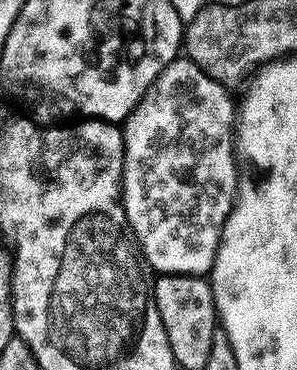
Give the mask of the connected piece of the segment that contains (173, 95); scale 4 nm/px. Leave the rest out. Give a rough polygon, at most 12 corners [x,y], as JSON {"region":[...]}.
{"region":[[185,56],[124,123],[145,265],[209,275],[238,188],[236,102]]}

